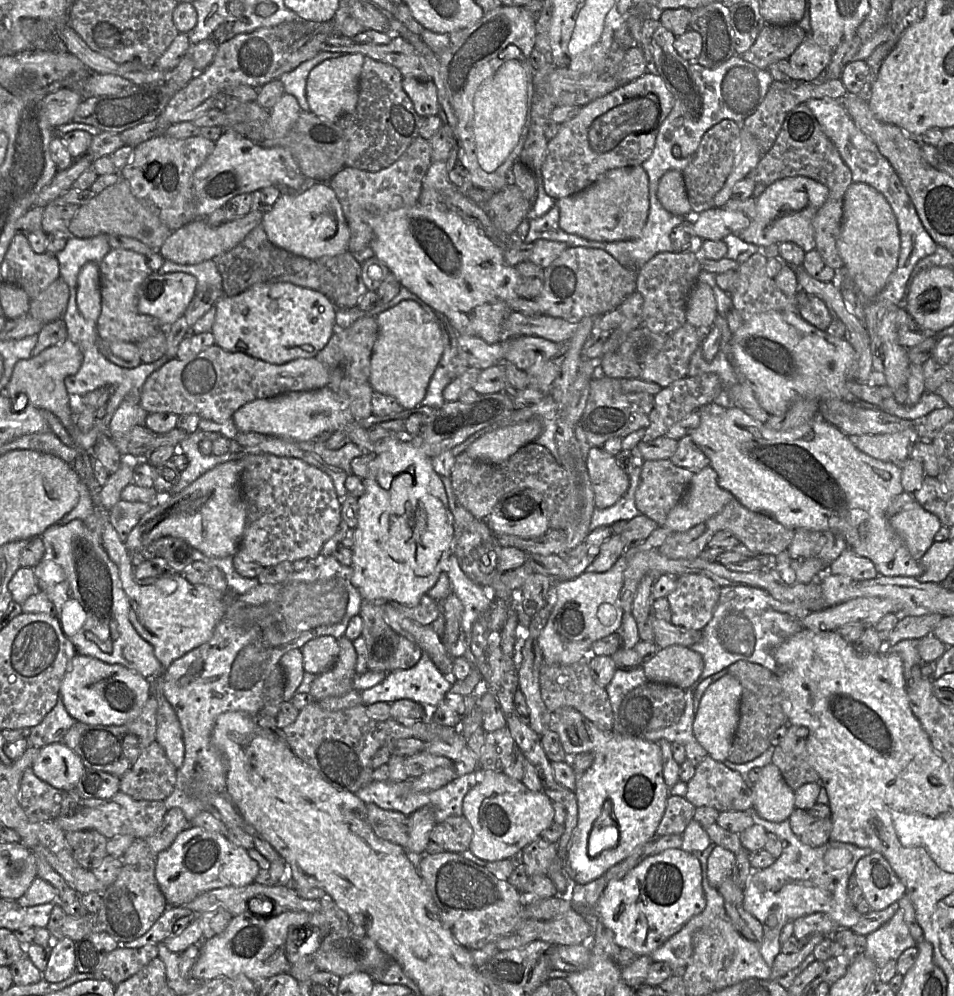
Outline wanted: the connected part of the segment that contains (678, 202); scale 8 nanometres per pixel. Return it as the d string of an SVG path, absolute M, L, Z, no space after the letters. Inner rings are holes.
M669 170L658 184L657 197L668 212L680 217L692 217L693 209L689 201L683 172Z

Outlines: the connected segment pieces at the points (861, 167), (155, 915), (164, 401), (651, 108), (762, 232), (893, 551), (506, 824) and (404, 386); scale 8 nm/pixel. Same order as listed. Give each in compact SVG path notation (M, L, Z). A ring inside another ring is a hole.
M824 97L809 99L805 103L813 112L823 132L839 151L843 161L850 168L852 182L866 183L877 189L887 199L895 214L901 240L898 264L883 290L871 301L900 305L909 289L914 267L921 259L933 254L937 249L937 244L924 228L913 202L888 159L880 153L877 145L856 126L840 100Z
M135 838L121 856L122 867L116 880L101 893L101 907L96 913L107 932L118 943L144 935L167 909L168 905L155 879L156 856L143 838Z
M214 344L187 359L169 359L154 371L141 389L140 405L148 414L196 414L222 423L248 402L288 392L316 390L327 386L329 378L328 368L316 357L276 365L241 352L228 352Z
M649 71L581 107L574 117L563 122L555 137L548 142L541 168L545 192L557 200L584 190L608 170L641 165L651 155L662 122L674 104L675 97L664 79L656 72Z
M794 176L780 179L755 197L756 216L746 229L738 233L738 236L761 249L774 243L793 242L805 252L816 250L813 219L828 195L829 190L825 185L809 177Z
M711 402L699 408L699 413L700 424L689 434L709 458L709 466L717 473L719 486L729 491L743 506L767 514L793 530L828 530L841 534L847 547L870 559L880 575L917 578L923 573L920 560L912 558L886 514L893 499L903 491L899 465L865 454L849 436L819 413L786 431L768 428L734 405L723 406Z
M478 768L478 782L463 800L462 815L473 829L469 850L487 862L510 859L517 852L541 837L541 833L553 822L553 802L544 792L533 792L521 781L511 779L503 771L483 771Z
M403 300L376 316L378 335L370 360L369 383L373 391L392 396L405 410L418 407L426 396L429 382L442 357L443 336L435 315L429 315L416 302Z

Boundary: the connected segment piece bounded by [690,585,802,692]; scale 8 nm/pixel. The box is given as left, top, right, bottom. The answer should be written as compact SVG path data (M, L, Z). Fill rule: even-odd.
M751 586L722 587L721 596L709 623L701 630L702 638L690 648L704 659L704 669L694 683L693 692L705 678L727 669L738 661L761 665L776 672L773 650L802 629L799 617L779 612L773 607L773 597L764 589Z

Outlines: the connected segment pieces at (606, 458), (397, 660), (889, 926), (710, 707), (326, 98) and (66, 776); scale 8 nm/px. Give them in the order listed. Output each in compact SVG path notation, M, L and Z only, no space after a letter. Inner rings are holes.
M591 447L585 458L585 465L594 492L595 508L603 509L617 503L629 488L629 476L626 474L615 456L604 451L603 448Z
M363 599L359 612L363 620L362 636L366 644L368 670L389 673L415 666L422 656L422 649L415 641L410 642L407 637L398 634L388 625L378 603Z
M901 909L880 928L867 936L866 956L883 966L889 960L895 960L908 948L917 945L911 940L911 934Z
M726 674L705 691L693 723L693 735L708 755L718 762L725 762L740 718L742 686L737 678Z
M360 53L344 54L324 60L310 71L306 81L306 98L312 113L329 121L337 121L355 109L364 57Z
M62 741L42 747L30 767L42 781L64 791L75 790L86 767Z

